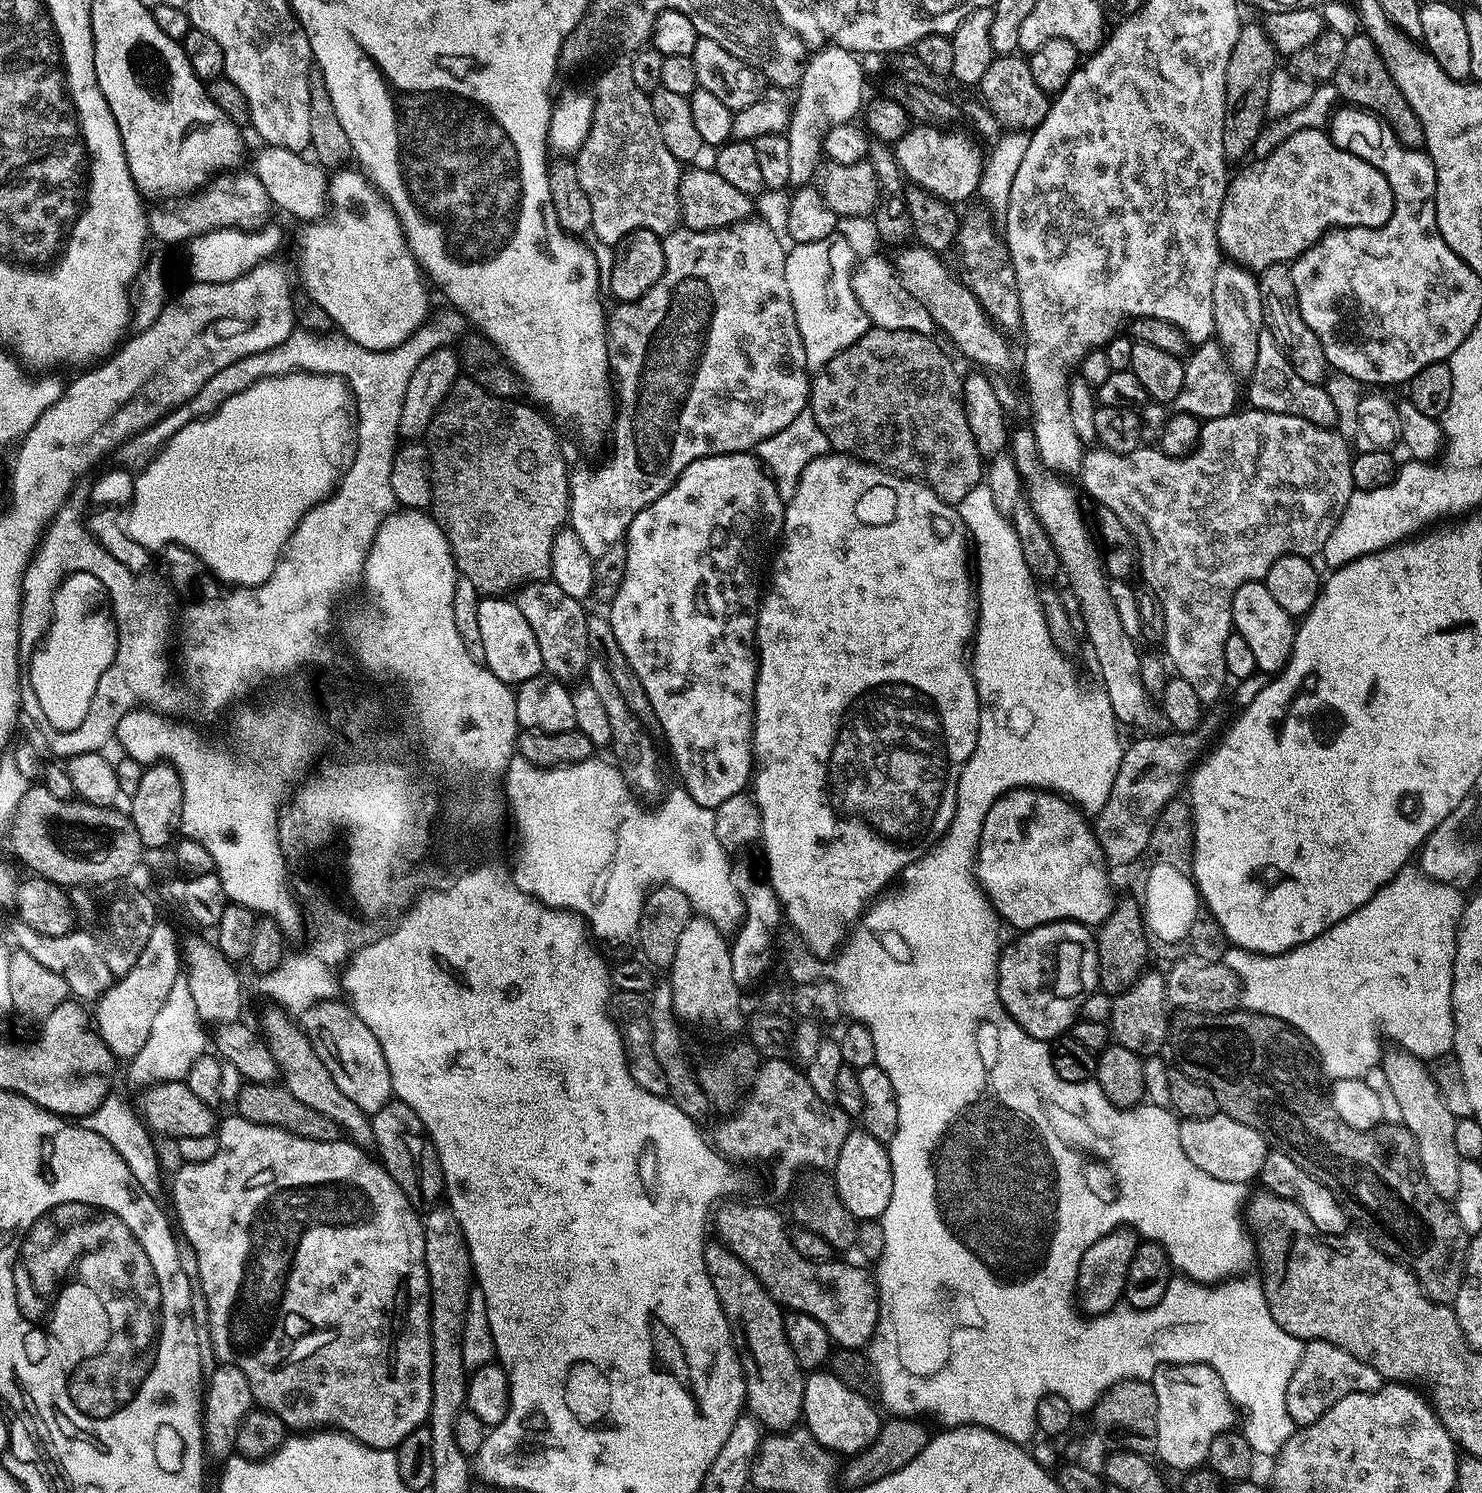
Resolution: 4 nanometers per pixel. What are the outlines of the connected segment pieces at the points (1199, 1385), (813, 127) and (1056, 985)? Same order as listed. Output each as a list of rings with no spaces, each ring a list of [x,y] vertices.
[[[1162,1364],[1150,1383],[1158,1398],[1155,1455],[1160,1456],[1159,1463],[1183,1470],[1199,1469],[1208,1459],[1210,1442],[1235,1425],[1232,1423],[1238,1412],[1228,1397],[1228,1387],[1209,1364]]]
[[[825,46],[813,51],[807,57],[804,65],[804,73],[800,79],[798,87],[795,89],[794,107],[792,116],[788,120],[786,135],[790,142],[790,185],[804,186],[808,180],[821,167],[822,153],[824,151],[824,139],[827,132],[836,126],[853,123],[861,115],[862,105],[865,103],[864,97],[864,68],[859,64],[857,53],[847,52],[845,48],[839,46]]]
[[[1055,920],[1052,924],[1043,924],[1027,929],[1017,944],[1003,949],[998,966],[998,994],[1002,1006],[1012,1015],[1012,1020],[1039,1040],[1049,1042],[1065,1035],[1080,1016],[1080,1007],[1092,992],[1097,991],[1098,954],[1096,936],[1091,927],[1076,924],[1073,920]]]

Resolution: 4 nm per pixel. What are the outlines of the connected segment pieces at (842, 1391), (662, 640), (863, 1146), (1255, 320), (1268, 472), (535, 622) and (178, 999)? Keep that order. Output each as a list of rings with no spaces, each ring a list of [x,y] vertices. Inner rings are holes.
[[[817,1370],[807,1373],[804,1382],[803,1423],[808,1433],[833,1454],[847,1458],[854,1456],[876,1440],[880,1432],[882,1416],[876,1413],[869,1397],[850,1390],[850,1386],[838,1382],[831,1370]]]
[[[735,452],[721,456],[707,456],[701,460],[690,462],[680,477],[672,483],[670,490],[662,494],[650,506],[646,506],[630,522],[626,537],[626,558],[624,559],[624,577],[607,605],[606,615],[618,640],[622,654],[626,654],[626,662],[634,670],[638,682],[642,682],[642,690],[646,690],[646,698],[650,698],[652,716],[660,723],[664,731],[664,740],[672,751],[672,760],[680,771],[679,783],[688,791],[690,798],[698,802],[698,806],[715,809],[726,802],[726,798],[734,798],[734,794],[745,791],[754,776],[754,753],[752,750],[752,726],[754,723],[754,701],[756,698],[756,669],[758,653],[756,650],[756,619],[760,613],[762,584],[760,588],[760,552],[768,548],[772,539],[779,537],[784,531],[784,509],[786,501],[780,496],[776,482],[768,475],[763,464],[752,452]]]
[[[853,1127],[846,1142],[842,1142],[842,1150],[838,1153],[838,1162],[834,1169],[834,1179],[846,1210],[850,1210],[850,1214],[856,1217],[857,1221],[879,1221],[886,1206],[890,1206],[890,1194],[894,1190],[892,1163],[885,1141],[874,1138],[874,1134],[865,1132],[863,1127]]]
[[[1232,262],[1221,263],[1215,272],[1213,289],[1214,336],[1224,351],[1234,375],[1246,378],[1257,362],[1258,337],[1264,330],[1259,279],[1249,270]]]
[[[1251,406],[1245,407],[1245,412],[1233,410],[1228,416],[1205,419],[1200,425],[1200,444],[1189,456],[1170,458],[1156,446],[1139,446],[1132,453],[1110,453],[1103,447],[1088,450],[1084,453],[1084,461],[1080,463],[1078,479],[1084,483],[1084,488],[1097,501],[1101,508],[1114,510],[1118,518],[1122,518],[1122,526],[1126,526],[1129,537],[1134,541],[1134,548],[1140,551],[1140,572],[1144,575],[1147,591],[1153,592],[1162,606],[1164,615],[1164,638],[1162,648],[1168,651],[1167,663],[1177,676],[1186,678],[1190,687],[1198,694],[1205,706],[1212,706],[1224,692],[1224,683],[1229,683],[1230,677],[1226,670],[1224,652],[1226,638],[1234,631],[1232,627],[1232,603],[1238,586],[1251,580],[1263,580],[1264,576],[1283,556],[1315,557],[1323,549],[1326,538],[1330,538],[1330,530],[1338,526],[1338,518],[1342,518],[1342,510],[1346,510],[1346,502],[1350,502],[1352,486],[1353,449],[1332,428],[1323,428],[1314,422],[1306,422],[1306,418],[1298,418],[1290,414],[1263,412]]]
[[[552,579],[539,580],[526,584],[515,593],[514,603],[522,610],[522,618],[530,622],[530,630],[534,630],[534,638],[538,638],[538,650],[542,650],[544,672],[553,680],[569,682],[576,675],[585,671],[590,659],[588,650],[588,617],[584,612],[585,605],[579,600],[570,598],[562,586]]]
[[[179,978],[170,989],[161,1010],[151,1023],[149,1038],[138,1054],[130,1060],[130,1066],[136,1071],[140,1080],[163,1082],[165,1080],[187,1081],[190,1066],[194,1066],[194,1058],[205,1055],[204,1028],[200,1015],[196,1013],[194,1002],[190,998],[188,981]]]

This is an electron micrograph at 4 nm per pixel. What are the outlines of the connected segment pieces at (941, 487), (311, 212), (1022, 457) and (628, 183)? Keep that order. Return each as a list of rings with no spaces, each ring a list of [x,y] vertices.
[[[875,326],[869,327],[868,332],[862,334],[862,338],[858,338],[858,342],[846,346],[846,350],[842,350],[834,358],[830,358],[830,362],[826,362],[826,366],[819,369],[811,377],[810,411],[817,420],[818,426],[821,427],[822,433],[828,439],[829,449],[846,456],[854,456],[857,460],[864,460],[867,464],[875,464],[877,468],[895,472],[905,478],[919,480],[939,500],[944,500],[953,506],[959,506],[962,498],[966,498],[966,494],[970,494],[970,490],[974,490],[974,486],[981,483],[986,472],[986,464],[978,454],[974,434],[970,434],[970,422],[966,418],[966,410],[964,409],[964,385],[961,373],[956,373],[951,358],[934,341],[932,336],[923,336],[910,330],[886,330]]]
[[[264,146],[261,149],[256,156],[254,171],[258,182],[262,182],[262,186],[266,186],[269,201],[275,207],[277,204],[282,211],[289,212],[296,220],[315,222],[321,219],[330,204],[329,173],[309,159],[307,155],[271,146]]]
[[[1024,426],[1024,428],[1020,428],[1011,433],[1010,436],[1010,455],[1012,458],[1012,461],[1016,463],[1016,469],[1020,472],[1020,478],[1022,481],[1022,488],[1023,491],[1026,493],[1026,504],[1027,507],[1032,509],[1032,513],[1036,515],[1036,518],[1040,525],[1042,526],[1042,530],[1046,535],[1048,535],[1048,538],[1050,542],[1052,543],[1052,546],[1054,550],[1056,551],[1056,554],[1058,558],[1060,559],[1060,572],[1062,573],[1062,576],[1065,576],[1066,579],[1068,579],[1068,582],[1066,582],[1067,587],[1072,590],[1074,597],[1076,597],[1078,606],[1080,607],[1080,614],[1082,618],[1082,622],[1084,623],[1084,629],[1083,629],[1083,635],[1088,635],[1088,644],[1090,647],[1092,647],[1092,656],[1094,659],[1096,659],[1096,668],[1098,671],[1100,671],[1100,680],[1102,683],[1102,690],[1106,693],[1106,695],[1110,698],[1110,706],[1114,710],[1114,714],[1116,715],[1117,721],[1121,725],[1124,724],[1136,724],[1139,722],[1140,719],[1143,718],[1144,715],[1148,712],[1148,705],[1150,705],[1150,700],[1148,696],[1145,695],[1144,690],[1142,688],[1142,682],[1139,678],[1139,664],[1140,664],[1140,656],[1138,655],[1138,651],[1136,652],[1136,643],[1137,641],[1134,639],[1133,636],[1130,634],[1126,634],[1126,630],[1122,630],[1122,621],[1118,618],[1118,610],[1114,610],[1114,598],[1110,598],[1110,590],[1108,589],[1108,581],[1109,577],[1106,575],[1106,568],[1105,565],[1102,563],[1102,552],[1101,549],[1098,547],[1097,541],[1094,539],[1092,541],[1092,536],[1090,533],[1088,533],[1088,524],[1086,521],[1084,521],[1084,516],[1082,513],[1080,513],[1080,500],[1078,497],[1076,497],[1076,492],[1074,489],[1071,488],[1068,484],[1063,484],[1061,477],[1057,475],[1055,472],[1048,471],[1047,468],[1045,468],[1044,464],[1040,461],[1040,455],[1038,454],[1038,450],[1036,449],[1036,439],[1034,438],[1034,434],[1032,433],[1031,427]]]
[[[627,62],[610,65],[597,78],[592,121],[582,146],[575,153],[574,163],[578,170],[578,182],[582,182],[582,190],[586,190],[586,198],[590,198],[591,235],[596,235],[602,243],[614,246],[630,230],[639,228],[654,230],[654,234],[663,238],[675,232],[681,223],[680,199],[676,194],[677,186],[680,185],[681,161],[676,160],[670,150],[666,150],[658,134],[658,122],[654,122],[649,93],[638,90]]]

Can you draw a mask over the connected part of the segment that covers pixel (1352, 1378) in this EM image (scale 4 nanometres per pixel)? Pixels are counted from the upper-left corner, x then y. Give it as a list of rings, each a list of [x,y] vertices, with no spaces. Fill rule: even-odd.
[[[1310,1340],[1304,1345],[1298,1370],[1290,1374],[1290,1386],[1286,1386],[1286,1410],[1290,1410],[1293,1425],[1312,1424],[1322,1418],[1334,1402],[1346,1398],[1346,1394],[1370,1394],[1383,1388],[1385,1383],[1374,1366],[1366,1366],[1366,1362],[1354,1358],[1354,1354],[1325,1340]]]

